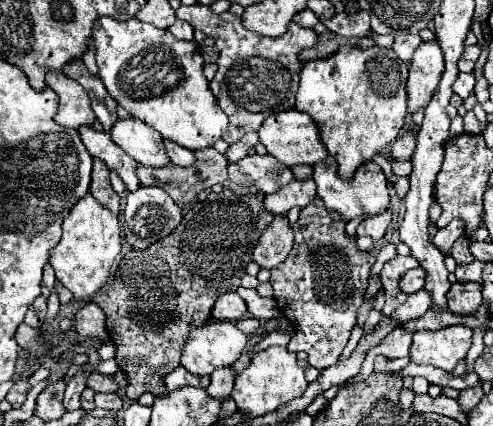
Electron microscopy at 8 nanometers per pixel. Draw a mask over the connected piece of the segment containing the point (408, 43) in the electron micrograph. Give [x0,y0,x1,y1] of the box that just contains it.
[391,34,421,64]

